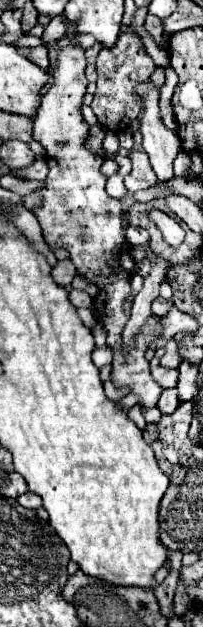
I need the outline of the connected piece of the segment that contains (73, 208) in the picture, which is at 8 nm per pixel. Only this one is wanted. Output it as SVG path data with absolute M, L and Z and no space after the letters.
M60 40L60 56L54 66L54 84L42 96L40 108L34 118L34 138L46 148L46 162L50 166L50 174L46 176L44 184L46 190L40 194L44 196L44 204L34 208L34 216L42 226L44 240L52 248L64 248L70 254L70 260L84 274L90 282L94 282L100 292L94 300L94 308L98 320L108 330L108 340L114 348L114 362L112 362L112 382L116 388L130 388L136 394L140 408L154 408L162 388L150 376L150 364L144 358L144 352L152 340L156 340L162 332L160 318L152 316L138 340L130 344L128 356L122 356L122 330L128 320L124 314L124 300L130 296L130 278L134 274L136 264L130 258L130 244L124 238L124 224L122 224L122 206L120 200L114 200L106 194L106 176L100 172L104 162L102 156L92 154L84 148L84 140L88 138L90 126L82 120L82 100L86 94L88 80L84 78L84 48L76 46L74 42Z

